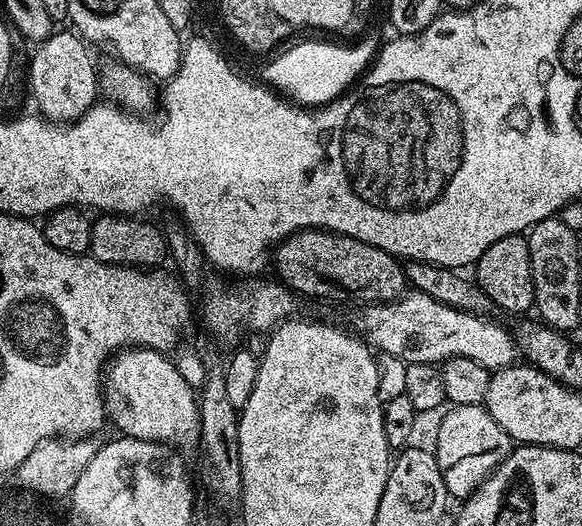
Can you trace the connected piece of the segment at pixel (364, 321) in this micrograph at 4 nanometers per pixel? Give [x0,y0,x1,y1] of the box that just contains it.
[356,289,519,372]

